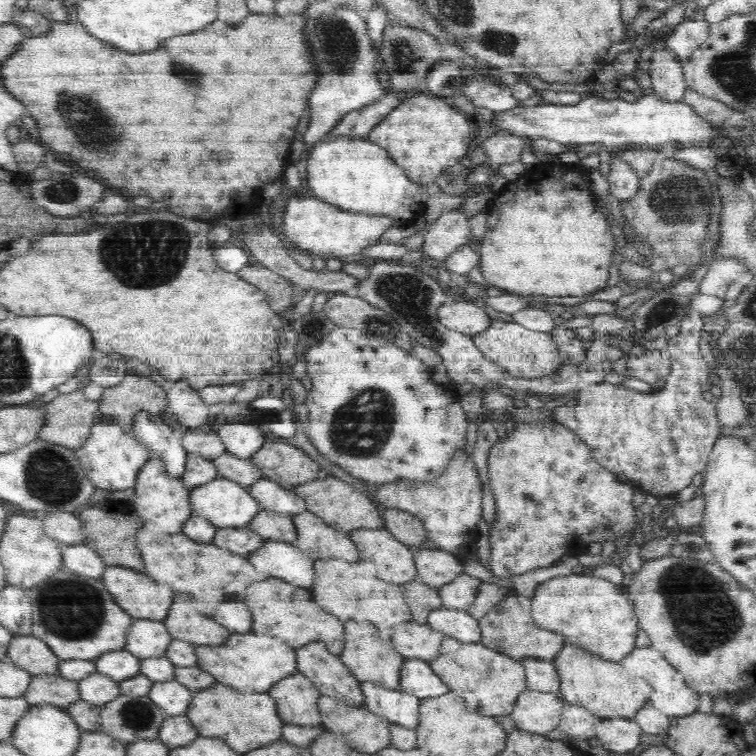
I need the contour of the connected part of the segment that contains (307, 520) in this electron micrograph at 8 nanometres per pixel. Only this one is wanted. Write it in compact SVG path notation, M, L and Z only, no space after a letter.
M306 510L293 515L292 520L297 532L294 546L313 561L320 558L338 558L349 563L360 560L360 551L349 535L330 528L317 514Z

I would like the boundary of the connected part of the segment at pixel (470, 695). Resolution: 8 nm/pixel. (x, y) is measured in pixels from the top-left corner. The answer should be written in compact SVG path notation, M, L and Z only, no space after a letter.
M446 637L436 658L429 660L428 664L451 690L460 690L468 700L470 710L478 710L482 715L496 717L511 714L518 695L528 689L521 661L490 650L482 643L464 644Z

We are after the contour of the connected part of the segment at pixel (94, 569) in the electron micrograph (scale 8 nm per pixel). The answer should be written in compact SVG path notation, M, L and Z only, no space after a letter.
M84 544L65 545L61 552L64 568L80 576L100 578L106 570L106 564L102 562L102 558Z

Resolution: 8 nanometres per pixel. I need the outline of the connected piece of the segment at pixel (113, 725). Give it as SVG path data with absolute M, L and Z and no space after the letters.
M120 695L101 706L101 730L123 743L158 739L162 720L169 714L147 696Z

